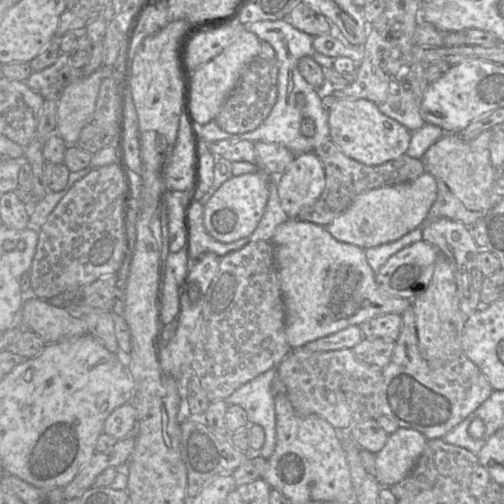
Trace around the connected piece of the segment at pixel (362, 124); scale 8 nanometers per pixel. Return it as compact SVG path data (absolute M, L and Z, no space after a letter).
M340 98L328 113L330 140L348 157L365 165L380 165L406 153L412 132L397 120L383 114L370 100Z

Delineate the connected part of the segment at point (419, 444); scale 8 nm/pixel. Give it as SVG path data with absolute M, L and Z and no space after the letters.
M400 428L389 434L385 446L375 454L375 479L381 487L403 480L413 469L427 443L419 431Z

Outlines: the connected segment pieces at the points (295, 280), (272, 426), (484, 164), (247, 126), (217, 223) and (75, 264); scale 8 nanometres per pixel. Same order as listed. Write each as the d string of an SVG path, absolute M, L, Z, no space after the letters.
M289 218L277 227L271 242L285 306L285 332L292 349L378 315L402 315L411 305L412 299L379 288L365 249L338 241L326 227Z
M271 368L235 390L224 401L229 405L239 405L246 413L250 424L260 425L265 433L265 441L260 451L249 449L247 458L262 456L268 459L276 446L276 414L274 397L271 392L273 380L278 376L276 368Z
M494 129L481 132L471 140L463 139L457 133L445 133L439 140L432 144L421 160L426 172L433 175L437 183L437 197L430 207L424 222L435 221L439 218L448 218L462 222L464 225L475 223L503 197L492 191L492 185L497 179L497 170L490 162L490 141Z
M261 40L259 54L244 69L237 85L225 100L215 121L225 132L242 134L257 129L271 113L278 96L278 62L275 50Z
M258 171L233 176L225 181L204 207L204 226L216 240L230 243L250 236L257 228L265 211L268 197L269 174Z
M117 163L94 168L77 180L58 202L39 231L39 240L30 268L32 290L40 299L49 299L69 289L89 284L105 275L116 273L126 256L124 224L128 181Z

